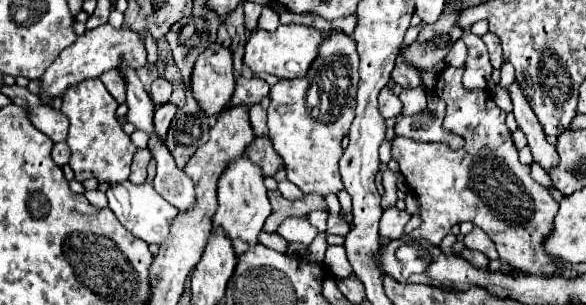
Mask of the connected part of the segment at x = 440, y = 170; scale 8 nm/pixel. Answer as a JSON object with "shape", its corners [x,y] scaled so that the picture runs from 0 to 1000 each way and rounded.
{"shape":[[[761,220],[741,285],[741,305],[761,331],[754,416],[792,456],[782,495],[768,489],[765,469],[717,469],[689,449],[669,456],[669,521],[679,528],[717,679],[713,711],[720,738],[700,777],[724,777],[737,803],[751,803],[771,738],[805,725],[846,797],[857,856],[867,856],[894,895],[925,902],[922,882],[935,869],[935,843],[922,816],[922,777],[942,751],[952,659],[904,580],[904,541],[884,528],[884,489],[860,403],[863,370],[850,357],[840,311],[792,298],[785,252],[785,220]]]}

